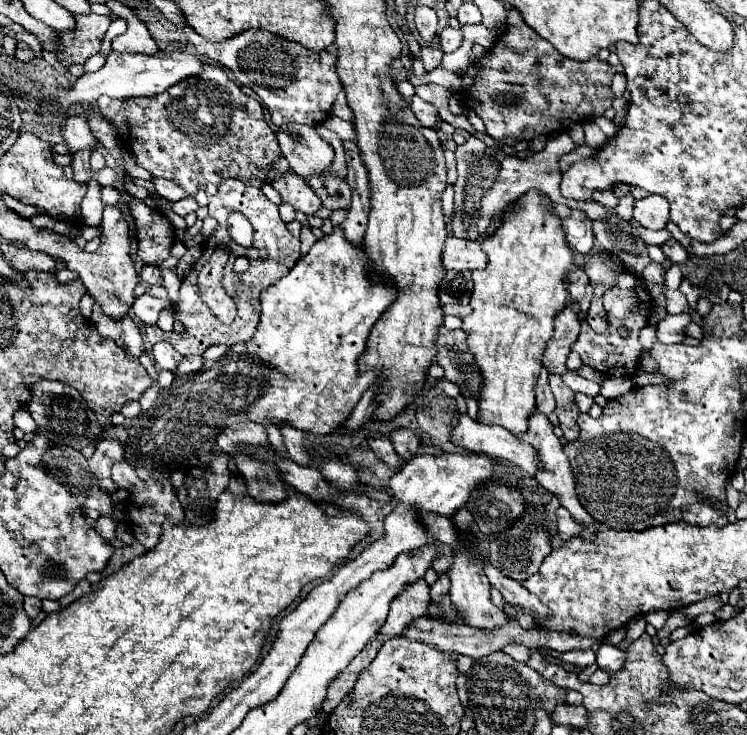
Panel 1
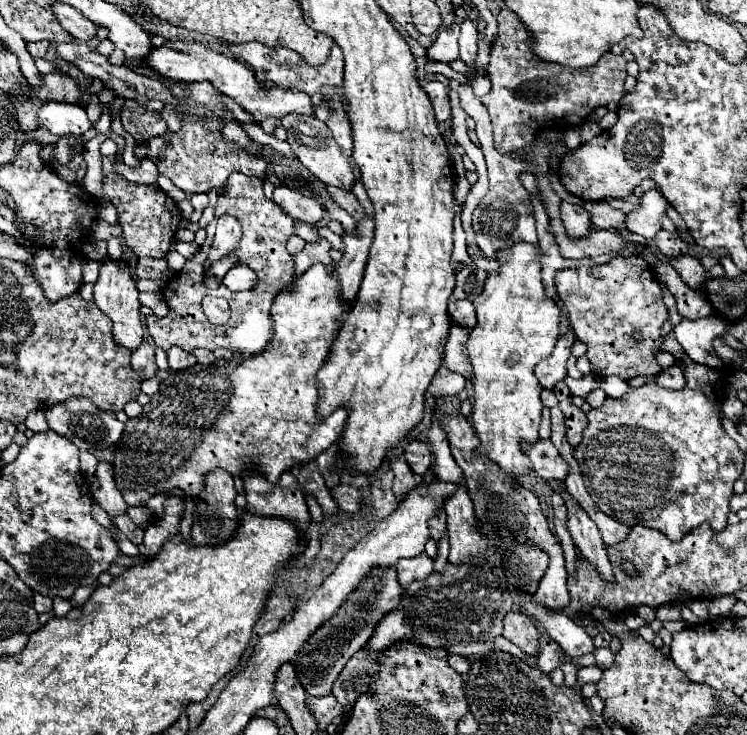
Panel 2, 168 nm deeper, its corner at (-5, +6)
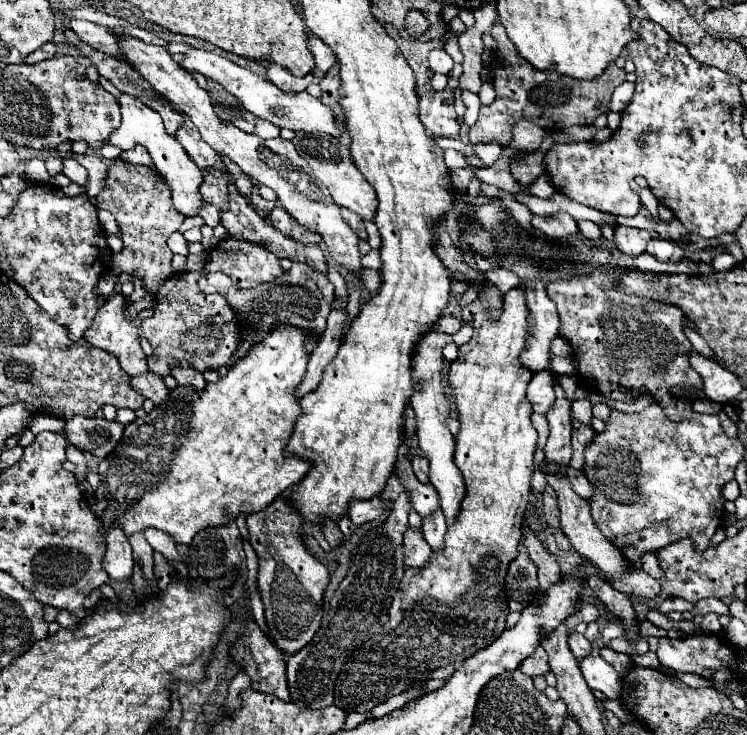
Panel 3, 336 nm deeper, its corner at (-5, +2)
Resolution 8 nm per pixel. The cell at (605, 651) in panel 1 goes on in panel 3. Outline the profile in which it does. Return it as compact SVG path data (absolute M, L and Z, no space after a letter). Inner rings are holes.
M590 655L580 659L580 671L588 683L590 689L602 691L608 699L618 699L620 689L622 689L622 679L620 675L612 669L610 663L606 663L598 655Z

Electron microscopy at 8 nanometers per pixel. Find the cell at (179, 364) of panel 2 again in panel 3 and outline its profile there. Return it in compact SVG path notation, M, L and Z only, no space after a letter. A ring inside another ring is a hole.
M174 367L172 369L172 377L178 381L178 385L182 387L192 387L192 389L202 389L206 385L202 373L196 373L194 369L182 369L182 367Z

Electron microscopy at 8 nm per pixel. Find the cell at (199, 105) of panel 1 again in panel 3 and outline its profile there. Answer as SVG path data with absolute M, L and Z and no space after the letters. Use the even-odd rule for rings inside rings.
M204 171L204 183L200 193L206 203L212 203L220 209L228 209L228 191L226 191L226 175L220 171Z

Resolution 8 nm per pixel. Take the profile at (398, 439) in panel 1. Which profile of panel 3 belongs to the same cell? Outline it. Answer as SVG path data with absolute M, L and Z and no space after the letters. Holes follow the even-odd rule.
M412 457L412 469L422 483L428 483L428 459L426 457Z

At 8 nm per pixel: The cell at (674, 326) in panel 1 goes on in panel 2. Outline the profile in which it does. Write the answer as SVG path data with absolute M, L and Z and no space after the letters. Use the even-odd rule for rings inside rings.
M710 315L704 319L682 319L678 325L672 327L672 335L676 337L676 341L682 345L684 353L696 361L696 363L704 363L710 367L720 367L722 361L716 357L712 341L722 335L724 331L730 329L730 321L718 317L718 315Z

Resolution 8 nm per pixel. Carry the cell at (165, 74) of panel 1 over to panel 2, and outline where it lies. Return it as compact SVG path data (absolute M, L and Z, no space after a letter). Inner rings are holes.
M168 41L162 47L154 47L152 53L148 53L148 57L144 57L142 65L150 67L160 77L172 79L172 81L186 81L186 83L210 81L212 85L216 85L218 91L232 97L238 105L242 105L248 113L252 113L256 117L256 121L264 121L268 117L284 117L288 113L312 115L312 103L306 93L302 93L298 89L282 89L272 83L266 85L268 89L260 87L254 73L246 65L242 65L236 57L222 55L196 41L190 41L190 43Z

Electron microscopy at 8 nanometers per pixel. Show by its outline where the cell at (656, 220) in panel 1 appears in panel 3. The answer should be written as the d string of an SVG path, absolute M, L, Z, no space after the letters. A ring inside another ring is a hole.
M618 225L614 229L614 245L618 251L638 257L642 253L646 253L646 243L650 239L656 239L658 235L652 231L644 231L644 229L634 229L634 227L622 227Z

